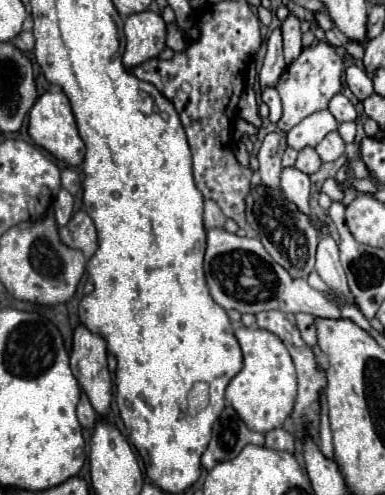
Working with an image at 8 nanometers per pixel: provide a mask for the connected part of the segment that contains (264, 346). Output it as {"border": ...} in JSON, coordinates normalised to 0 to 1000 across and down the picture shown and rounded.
{"border":[[[618,663],[613,687],[623,691],[634,735],[629,747],[587,780],[587,808],[660,873],[696,873],[727,865],[758,836],[769,808],[769,747],[732,687],[681,663]]]}

